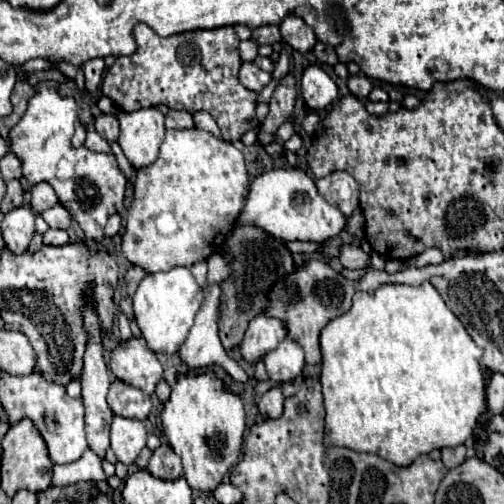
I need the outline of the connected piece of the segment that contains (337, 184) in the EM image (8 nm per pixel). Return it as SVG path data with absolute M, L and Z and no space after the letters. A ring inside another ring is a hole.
M344 171L318 179L316 189L330 205L338 207L346 217L350 217L352 211L358 209L358 183L352 175Z

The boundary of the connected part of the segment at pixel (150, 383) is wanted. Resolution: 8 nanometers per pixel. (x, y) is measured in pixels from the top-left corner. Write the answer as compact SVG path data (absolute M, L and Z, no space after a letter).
M134 335L112 349L110 369L120 381L128 381L128 385L136 385L148 395L162 379L162 365L158 357L152 349L148 349L144 337Z

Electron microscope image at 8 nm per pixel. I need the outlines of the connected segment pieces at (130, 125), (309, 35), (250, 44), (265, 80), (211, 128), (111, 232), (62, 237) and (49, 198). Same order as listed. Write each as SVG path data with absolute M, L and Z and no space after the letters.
M156 107L138 109L134 113L118 113L120 139L126 159L134 169L146 167L158 157L160 143L164 139L164 115Z
M286 15L282 23L278 25L282 39L296 51L306 53L316 45L316 35L314 31L298 17L298 15Z
M240 41L240 57L242 61L254 61L258 55L258 45L254 41Z
M242 63L240 83L242 83L246 89L260 93L270 81L272 81L272 75L270 75L270 73L258 69L254 63Z
M200 111L200 113L194 113L194 117L196 117L196 127L200 127L200 129L204 129L204 131L208 131L208 133L212 133L214 137L218 137L220 141L222 141L222 133L220 133L220 129L218 129L218 125L216 125L216 121L206 113L206 111Z
M114 213L114 215L108 217L108 223L106 223L106 227L104 227L104 233L106 233L108 237L114 237L114 235L120 231L120 227L122 227L122 217L120 217L118 213Z
M48 229L44 233L44 245L54 245L54 247L62 247L62 245L68 245L68 233L62 231L62 229Z
M46 181L34 185L34 189L32 189L32 209L36 213L42 213L42 211L46 211L54 205L58 205L58 197L56 197L54 189Z

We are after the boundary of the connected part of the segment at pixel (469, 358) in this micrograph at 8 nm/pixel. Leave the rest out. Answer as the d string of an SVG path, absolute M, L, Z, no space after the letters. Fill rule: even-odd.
M424 281L418 287L400 285L400 283L384 283L374 293L358 291L354 295L354 303L352 303L350 311L346 311L344 315L332 319L320 331L320 349L322 354L320 383L322 383L323 404L326 407L324 445L348 447L348 449L358 451L358 453L374 453L374 455L380 455L380 457L384 457L386 461L390 461L390 463L394 463L398 467L408 467L422 453L430 453L432 449L462 445L472 435L480 413L486 409L484 375L482 375L482 369L480 369L480 363L478 363L478 359L482 357L482 349L470 339L470 335L466 333L464 325L446 307L446 303L440 297L440 293L428 281Z

